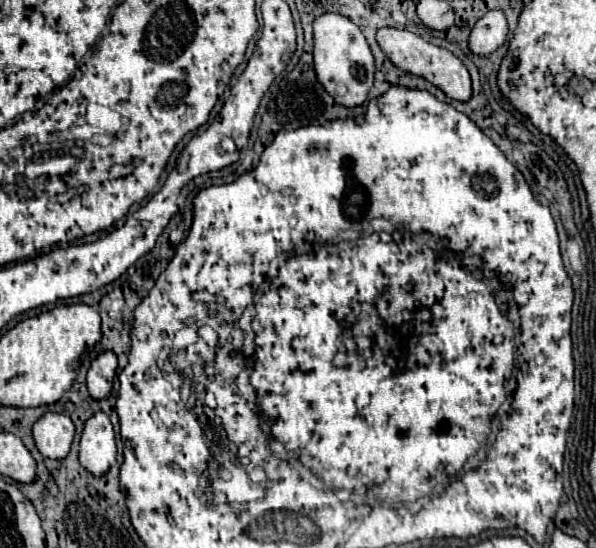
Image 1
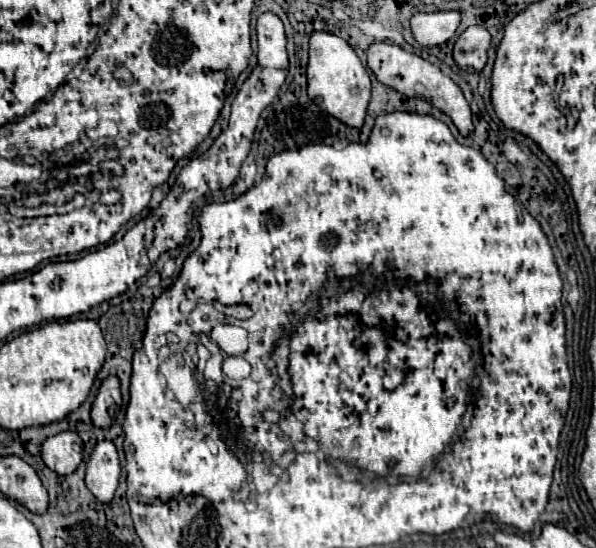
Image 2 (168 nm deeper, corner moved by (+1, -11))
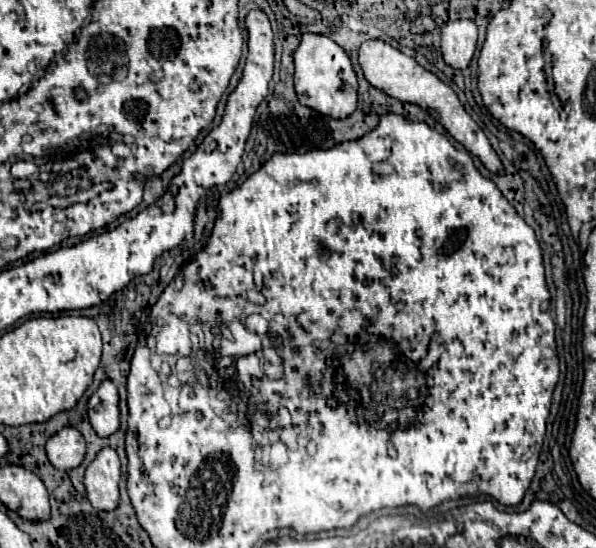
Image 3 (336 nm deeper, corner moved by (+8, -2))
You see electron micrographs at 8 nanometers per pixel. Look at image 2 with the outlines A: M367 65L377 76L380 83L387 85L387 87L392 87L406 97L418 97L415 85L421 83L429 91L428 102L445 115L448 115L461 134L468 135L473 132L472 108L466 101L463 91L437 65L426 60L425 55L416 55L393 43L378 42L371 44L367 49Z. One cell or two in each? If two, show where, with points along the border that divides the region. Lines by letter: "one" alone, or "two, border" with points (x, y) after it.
A: one

